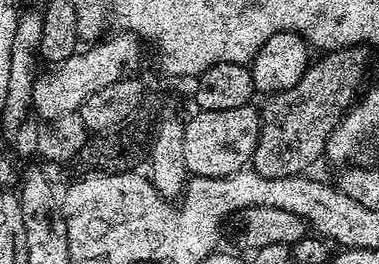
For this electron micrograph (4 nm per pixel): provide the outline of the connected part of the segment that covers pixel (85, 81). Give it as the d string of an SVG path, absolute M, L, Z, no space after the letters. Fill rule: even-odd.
M120 32L106 39L76 51L65 61L48 68L47 73L45 71L37 76L32 108L42 120L76 114L81 105L98 90L135 72L133 70L138 67L143 55L139 37L131 32Z

